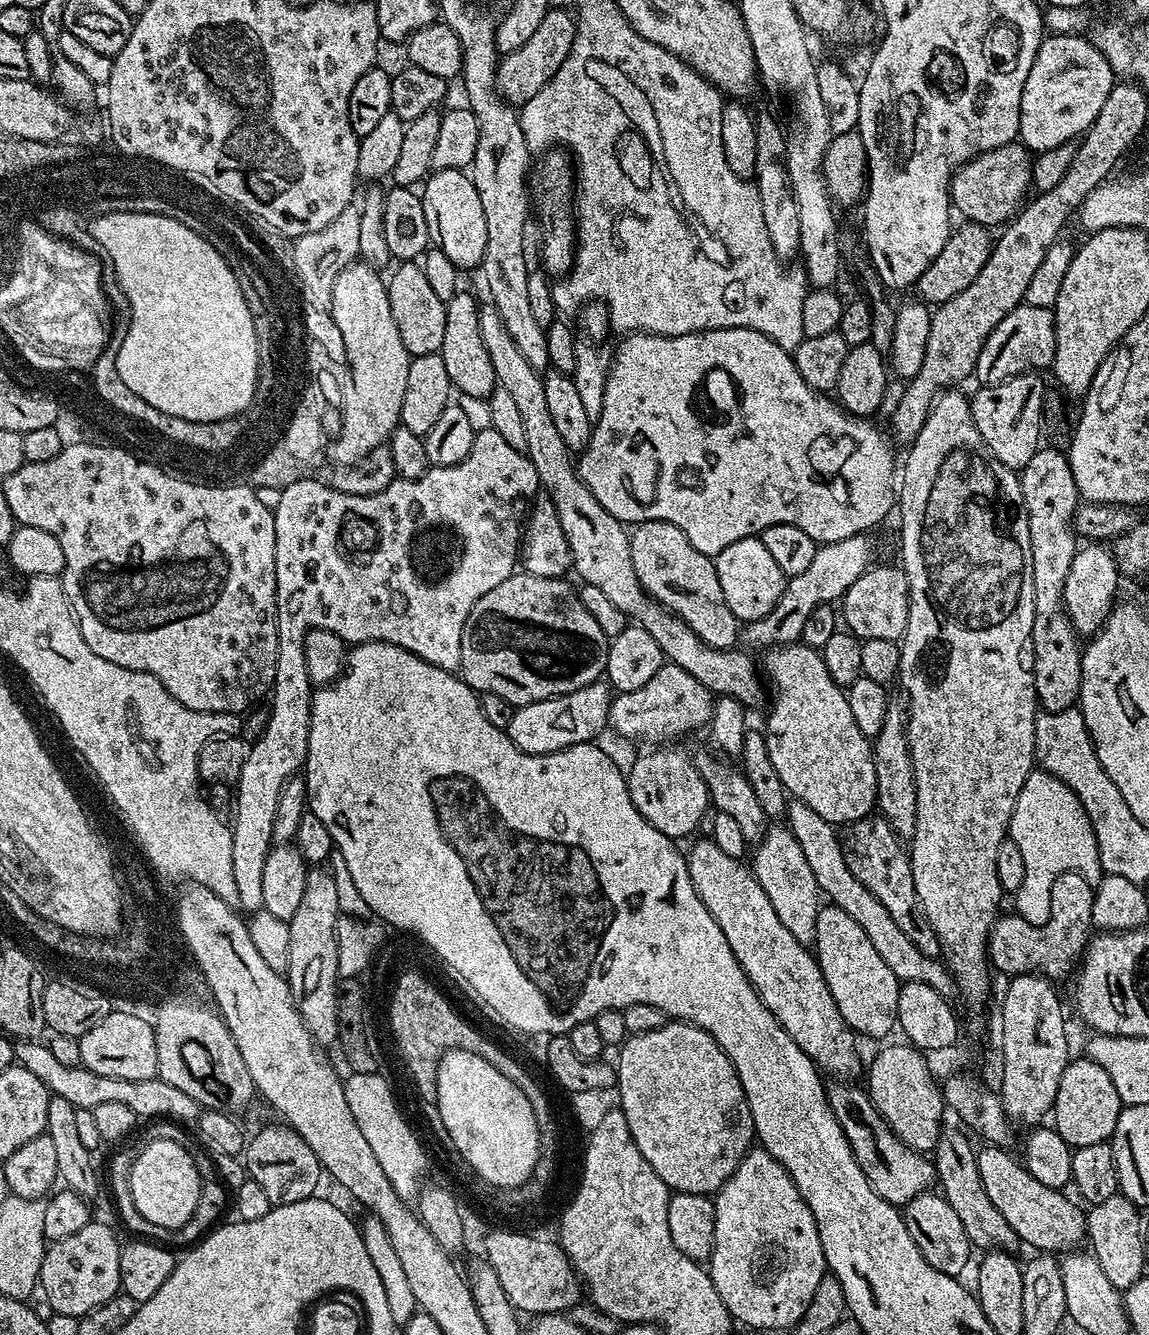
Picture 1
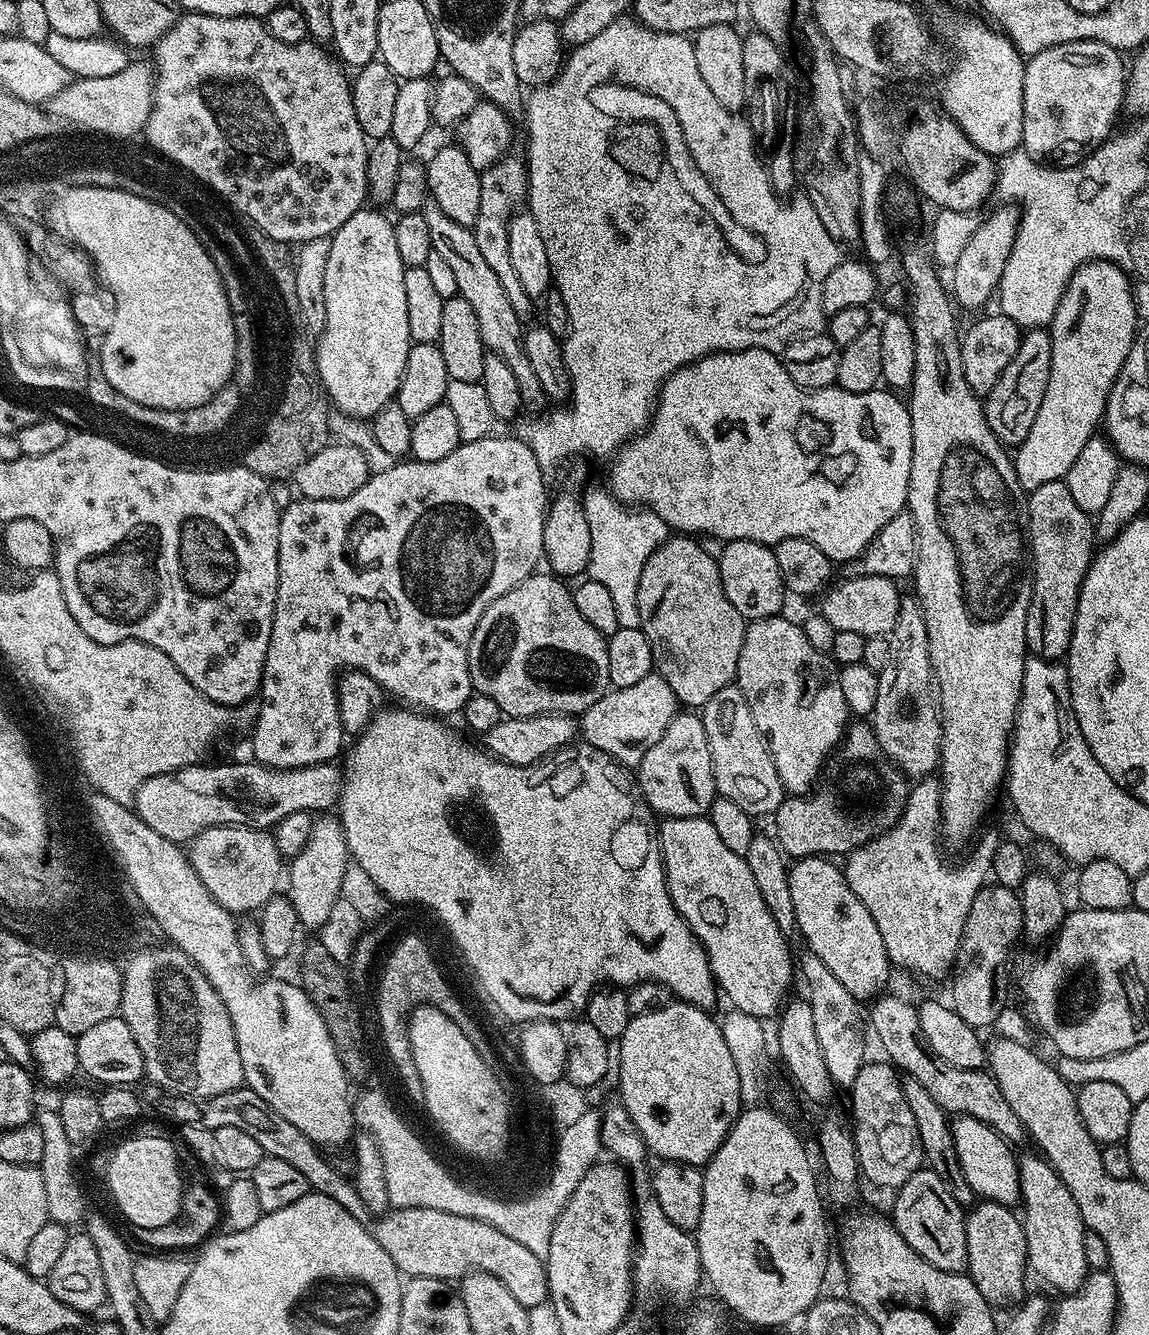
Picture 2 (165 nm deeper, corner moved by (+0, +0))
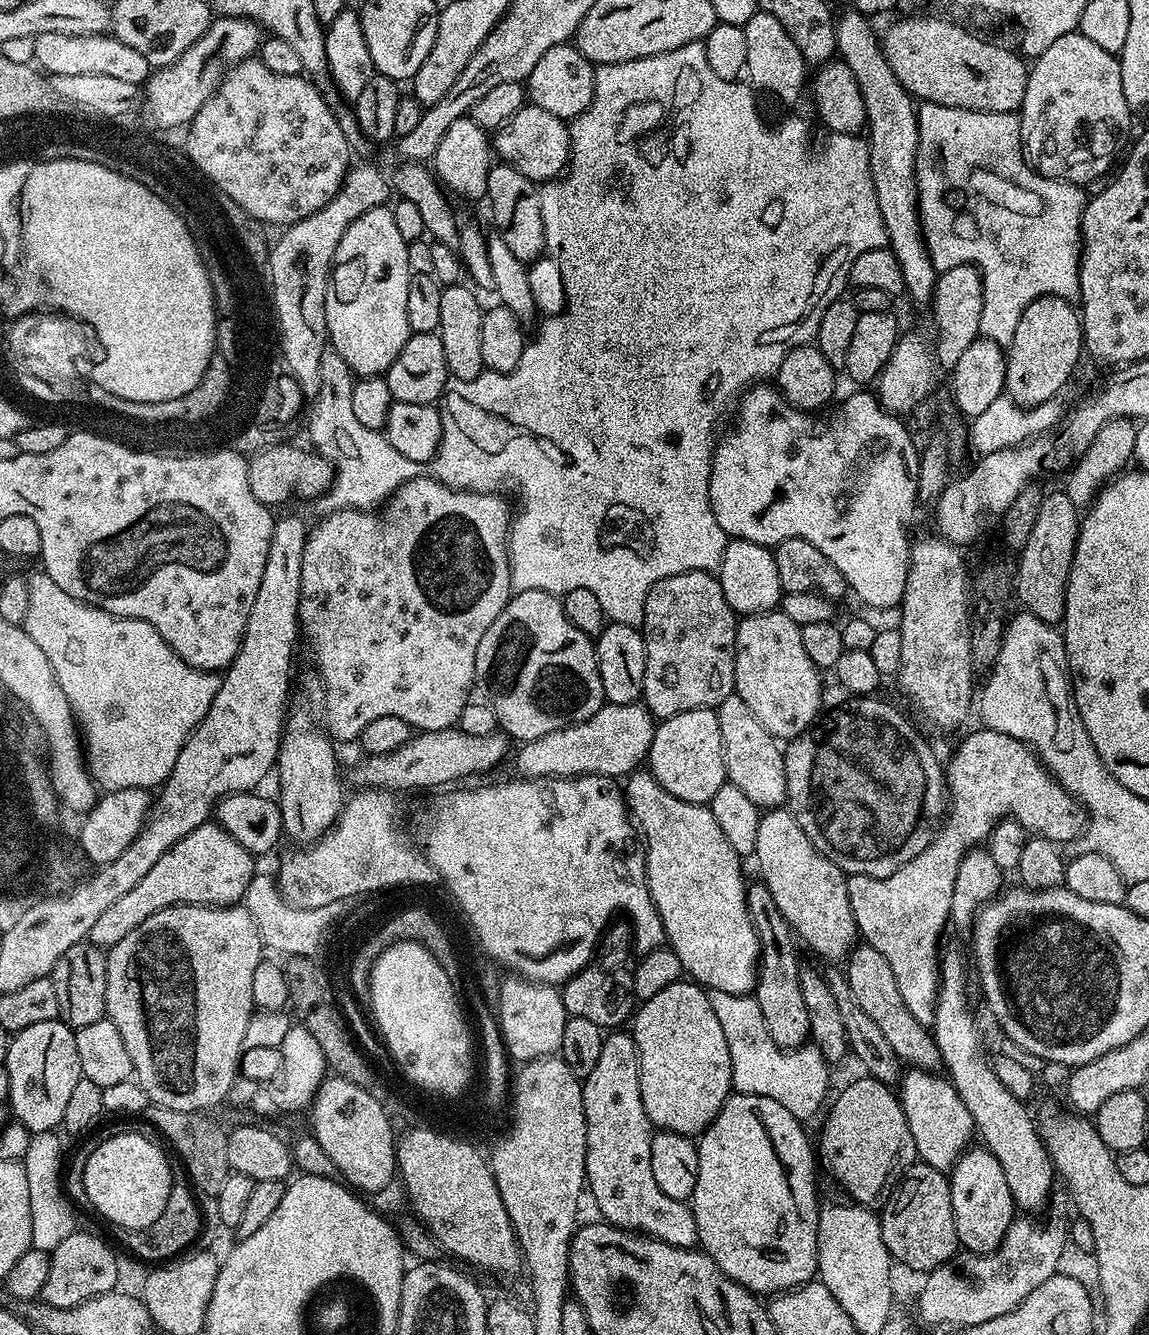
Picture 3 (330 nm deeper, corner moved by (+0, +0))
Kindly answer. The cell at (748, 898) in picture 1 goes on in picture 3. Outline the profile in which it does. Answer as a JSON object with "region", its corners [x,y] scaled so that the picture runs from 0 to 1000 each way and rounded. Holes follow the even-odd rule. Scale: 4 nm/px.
{"region":[[[563,577],[549,579],[545,587],[541,590],[543,601],[547,603],[547,612],[559,627],[564,666],[576,688],[578,700],[585,713],[590,715],[590,721],[594,721],[596,729],[605,736],[632,745],[652,745],[658,739],[661,702],[656,697],[649,679],[649,659],[647,659],[648,653],[644,651],[645,641],[635,631],[632,631],[619,604],[587,598],[587,595],[576,592]]]}

